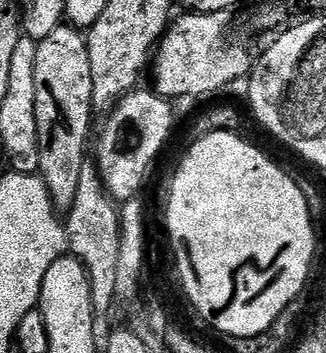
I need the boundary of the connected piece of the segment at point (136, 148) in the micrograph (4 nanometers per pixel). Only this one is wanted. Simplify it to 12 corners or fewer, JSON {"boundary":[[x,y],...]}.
{"boundary":[[133,90],[107,113],[94,163],[117,202],[141,195],[174,108]]}

